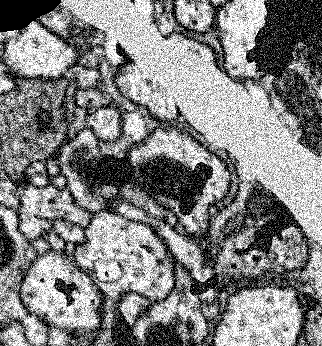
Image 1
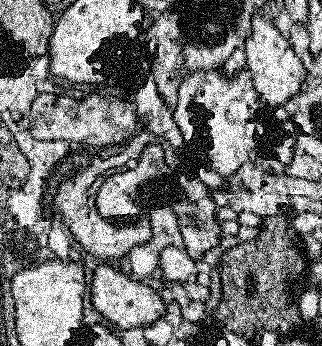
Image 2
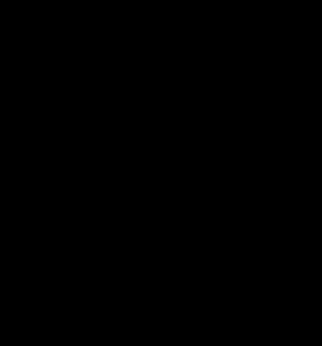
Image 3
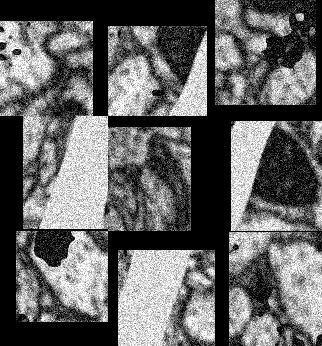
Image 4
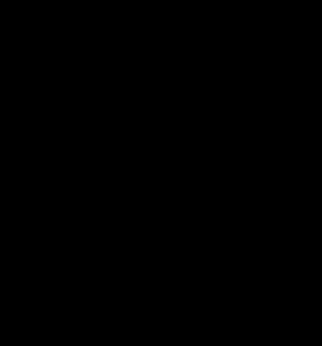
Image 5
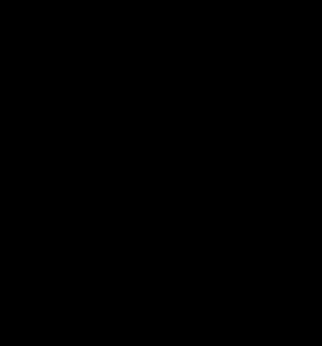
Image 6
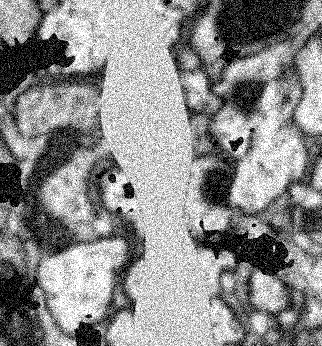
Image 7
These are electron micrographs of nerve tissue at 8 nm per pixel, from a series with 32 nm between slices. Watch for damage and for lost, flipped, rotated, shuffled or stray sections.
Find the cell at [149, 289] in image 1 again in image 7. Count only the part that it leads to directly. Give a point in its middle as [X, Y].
[265, 155]

